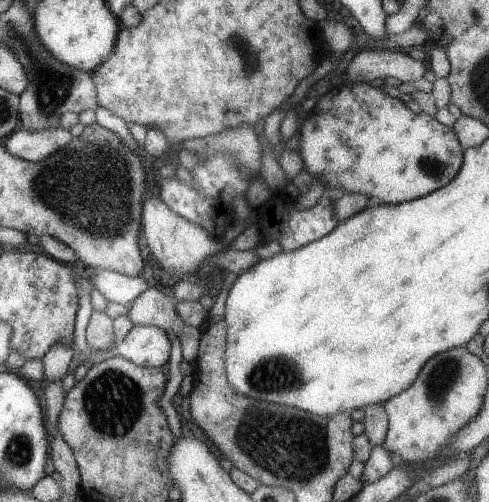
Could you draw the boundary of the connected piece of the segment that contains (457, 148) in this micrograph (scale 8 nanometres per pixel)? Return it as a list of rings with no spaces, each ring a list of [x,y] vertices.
[[[357,82],[335,85],[319,97],[301,123],[301,145],[298,153],[304,169],[317,175],[326,187],[341,185],[347,192],[369,196],[378,203],[398,204],[423,197],[447,185],[461,169],[464,147],[452,127],[439,122],[435,116],[415,114],[397,98],[385,94],[379,83]]]

